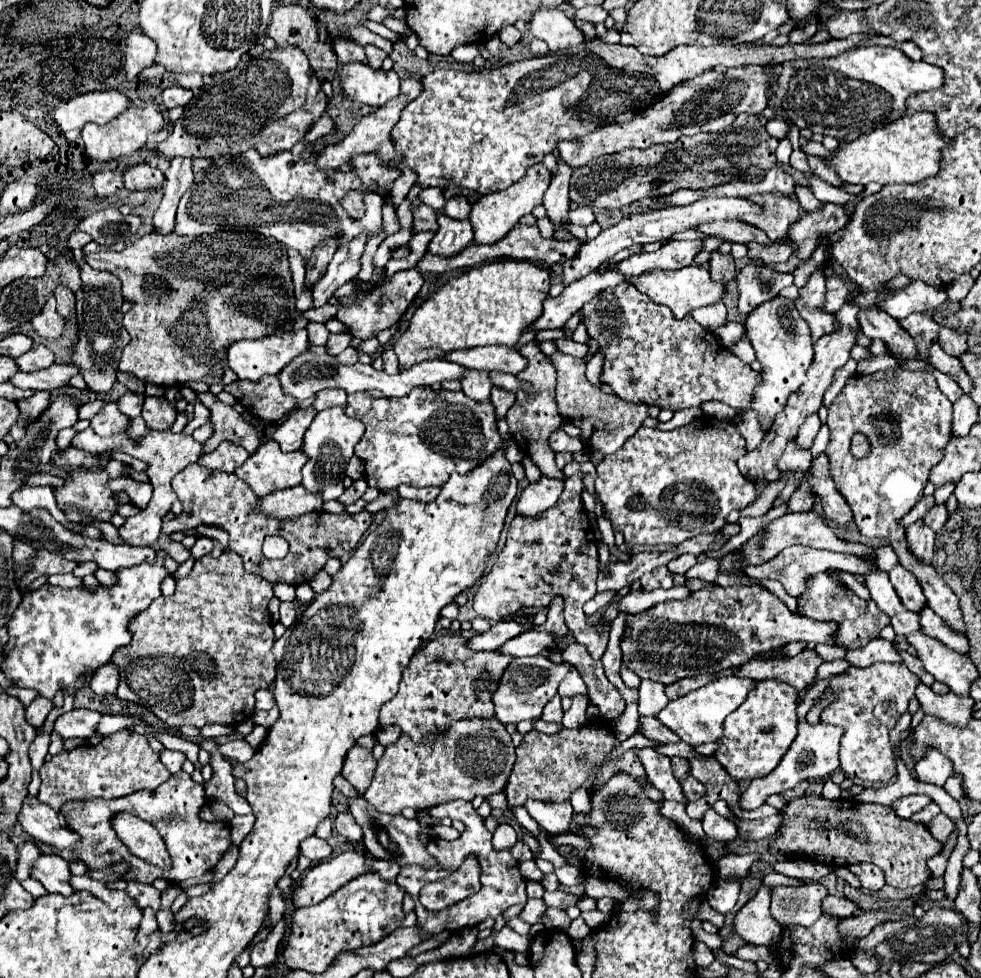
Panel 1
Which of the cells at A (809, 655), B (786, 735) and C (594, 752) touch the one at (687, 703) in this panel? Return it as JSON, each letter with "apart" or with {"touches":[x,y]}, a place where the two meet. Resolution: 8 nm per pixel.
{"A":{"touches":[745,678]},"B":{"touches":[735,709]},"C":"apart"}

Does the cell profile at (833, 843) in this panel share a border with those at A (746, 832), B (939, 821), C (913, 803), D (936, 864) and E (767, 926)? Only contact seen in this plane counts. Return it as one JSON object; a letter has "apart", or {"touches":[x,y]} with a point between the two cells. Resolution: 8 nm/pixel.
{"A":{"touches":[780,823]},"B":{"touches":[933,835]},"C":{"touches":[897,814]},"D":{"touches":[927,864]},"E":"apart"}

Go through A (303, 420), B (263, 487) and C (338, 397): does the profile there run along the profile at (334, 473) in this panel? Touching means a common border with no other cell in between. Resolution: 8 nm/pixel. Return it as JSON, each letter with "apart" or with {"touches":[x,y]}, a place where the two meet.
{"A":{"touches":[306,431]},"B":{"touches":[304,465]},"C":{"touches":[329,407]}}

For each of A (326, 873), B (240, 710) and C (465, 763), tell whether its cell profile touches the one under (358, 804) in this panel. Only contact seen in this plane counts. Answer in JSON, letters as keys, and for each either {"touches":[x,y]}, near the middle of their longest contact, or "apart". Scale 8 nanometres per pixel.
{"A":{"touches":[383,859]},"B":"apart","C":{"touches":[377,810]}}

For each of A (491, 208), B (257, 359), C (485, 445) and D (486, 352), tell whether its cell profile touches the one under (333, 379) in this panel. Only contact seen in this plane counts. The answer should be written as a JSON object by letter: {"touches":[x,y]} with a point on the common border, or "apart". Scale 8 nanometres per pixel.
{"A":"apart","B":{"touches":[291,361]},"C":{"touches":[409,392]},"D":{"touches":[457,363]}}

